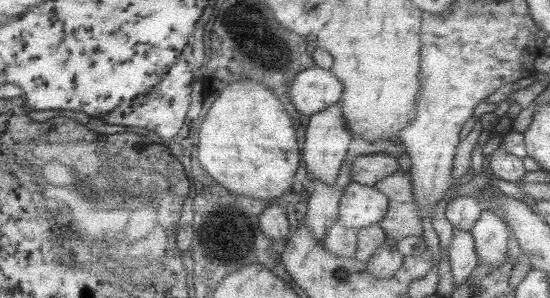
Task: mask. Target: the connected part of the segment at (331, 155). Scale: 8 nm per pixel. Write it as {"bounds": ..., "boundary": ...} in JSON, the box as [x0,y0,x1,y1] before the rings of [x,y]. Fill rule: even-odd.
{"bounds":[300,101,352,185],"boundary":[[[339,101],[308,116],[303,148],[301,148],[300,152],[306,166],[307,175],[311,180],[319,180],[327,183],[327,185],[335,183],[341,163],[345,159],[347,144],[351,142],[351,137],[352,135],[348,132],[347,127],[345,127],[345,119],[341,115],[341,103]]]}

